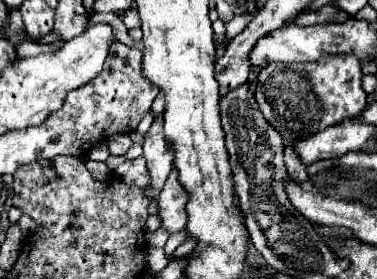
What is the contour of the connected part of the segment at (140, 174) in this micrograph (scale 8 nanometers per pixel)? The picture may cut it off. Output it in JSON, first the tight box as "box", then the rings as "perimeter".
{"box":[114,157,150,189],"perimeter":[[[138,157],[138,159],[132,159],[132,161],[124,161],[114,171],[114,175],[118,179],[122,179],[126,185],[136,185],[136,187],[142,187],[142,189],[146,189],[146,185],[150,185],[150,175],[146,173],[144,157]]]}

